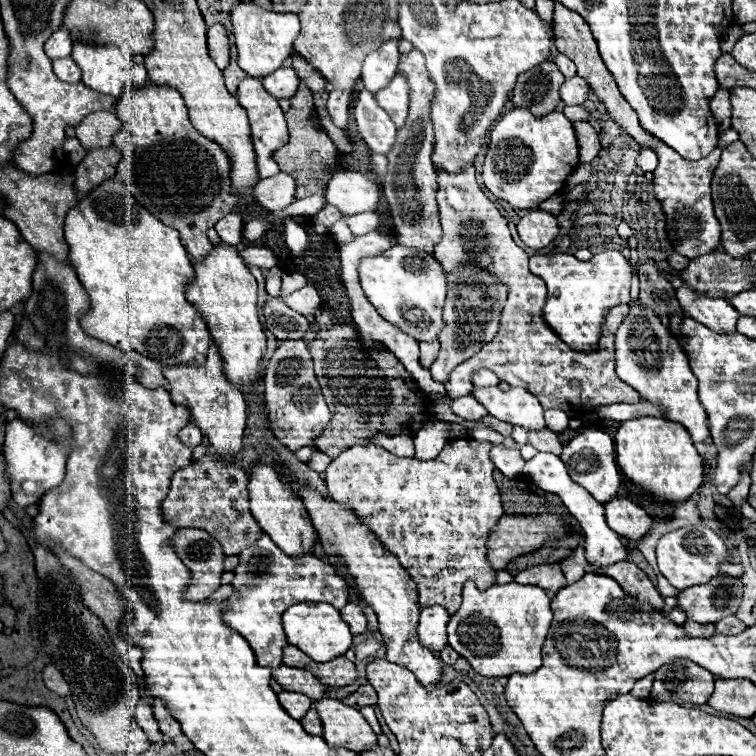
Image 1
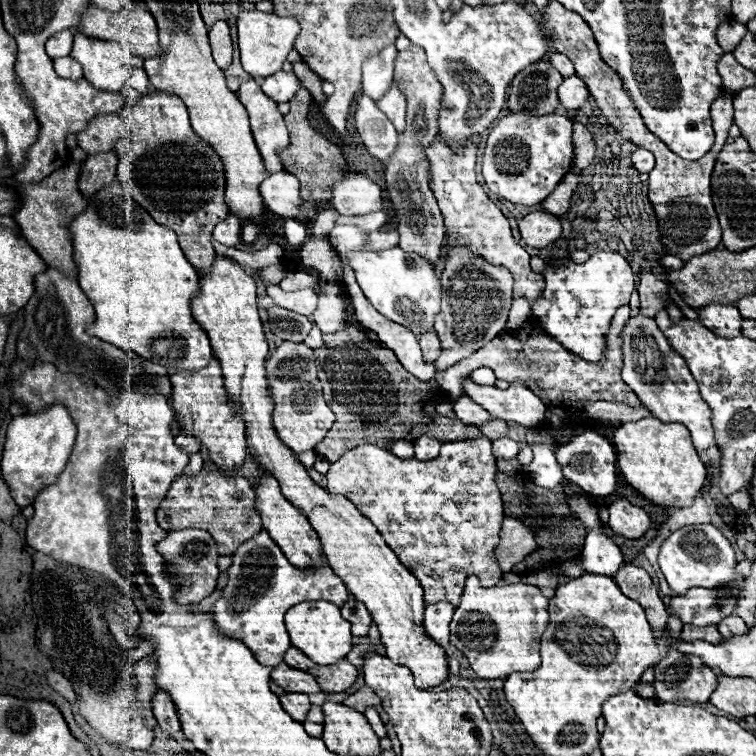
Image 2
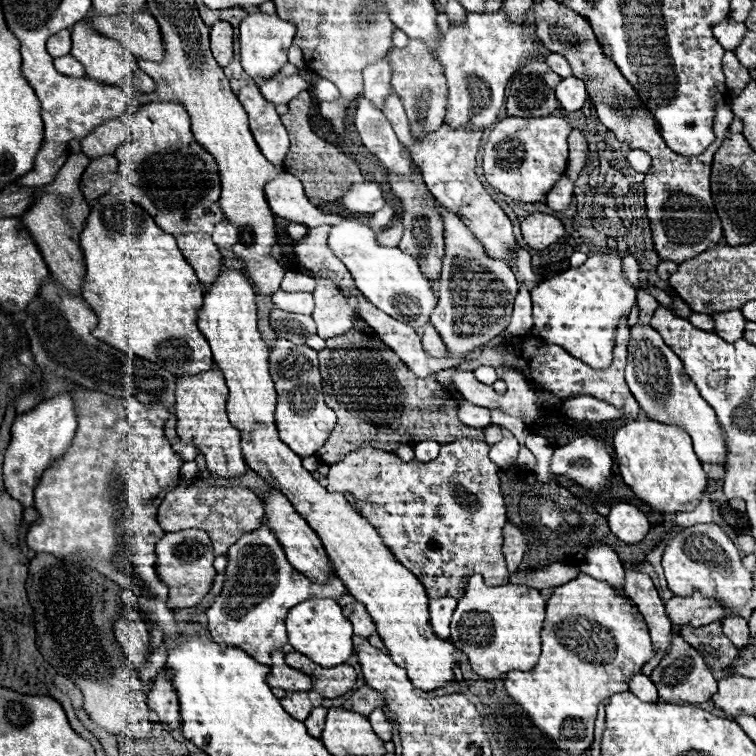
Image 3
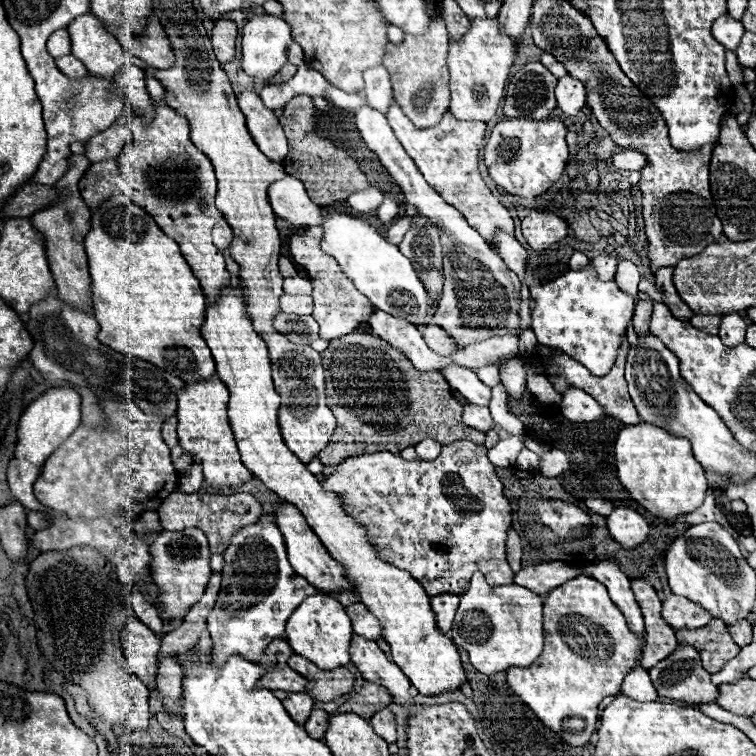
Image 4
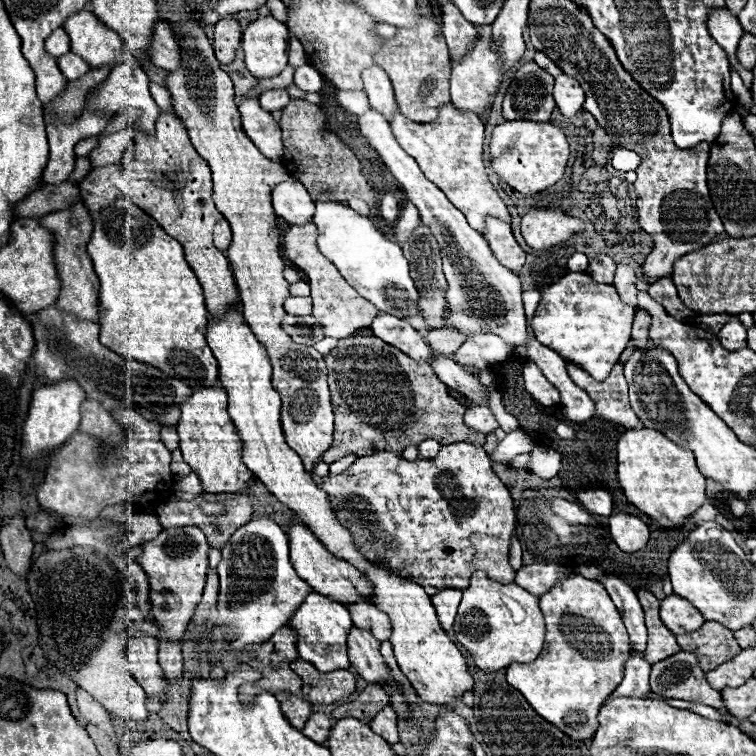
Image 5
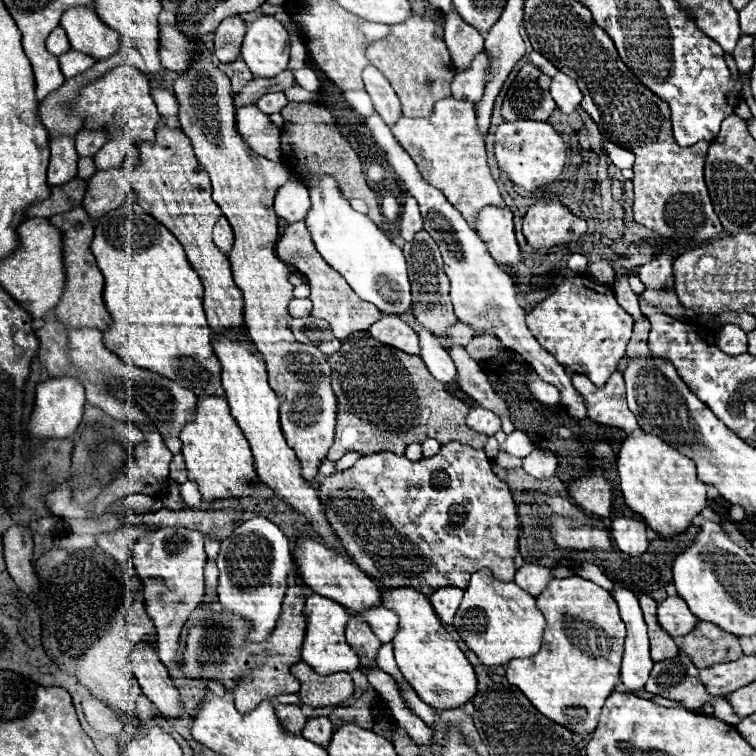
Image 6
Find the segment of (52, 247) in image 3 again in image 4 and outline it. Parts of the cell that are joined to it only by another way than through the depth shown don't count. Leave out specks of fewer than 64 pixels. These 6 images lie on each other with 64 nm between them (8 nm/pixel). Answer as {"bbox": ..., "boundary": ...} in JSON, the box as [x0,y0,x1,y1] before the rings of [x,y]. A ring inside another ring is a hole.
{"bbox":[30,156,92,312],"boundary":[[[72,156],[68,172],[58,182],[58,186],[62,190],[60,202],[56,206],[50,206],[50,208],[40,210],[34,216],[30,216],[34,228],[46,236],[46,254],[48,254],[48,262],[50,262],[50,270],[54,274],[56,286],[58,286],[58,298],[62,298],[62,302],[72,304],[74,308],[78,308],[82,312],[92,312],[92,298],[90,298],[92,278],[90,278],[88,260],[86,260],[86,252],[84,252],[84,238],[90,230],[92,214],[78,192],[78,182],[90,165],[91,162],[86,156]]]}

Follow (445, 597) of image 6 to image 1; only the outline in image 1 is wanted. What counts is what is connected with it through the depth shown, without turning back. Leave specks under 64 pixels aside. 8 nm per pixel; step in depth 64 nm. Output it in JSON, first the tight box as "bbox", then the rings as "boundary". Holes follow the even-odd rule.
{"bbox":[418,606,450,652],"boundary":[[[428,606],[420,612],[420,624],[418,624],[418,636],[424,646],[428,646],[434,652],[440,652],[448,644],[446,636],[446,624],[450,622],[450,614],[442,606]]]}

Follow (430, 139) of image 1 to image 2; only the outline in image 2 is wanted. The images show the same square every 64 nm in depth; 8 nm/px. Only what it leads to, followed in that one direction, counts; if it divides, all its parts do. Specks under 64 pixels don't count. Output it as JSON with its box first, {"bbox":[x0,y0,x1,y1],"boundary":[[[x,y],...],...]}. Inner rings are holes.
{"bbox":[386,44,444,264],"boundary":[[[414,44],[408,50],[398,52],[394,62],[394,82],[404,92],[408,104],[408,126],[400,134],[398,150],[386,166],[386,190],[396,208],[400,230],[398,246],[406,252],[418,252],[420,256],[426,256],[426,260],[430,260],[432,264],[438,264],[440,248],[444,246],[444,218],[428,186],[428,160],[424,156],[424,148],[438,134],[438,112],[444,88],[434,76],[434,70],[428,66],[426,52]]]}

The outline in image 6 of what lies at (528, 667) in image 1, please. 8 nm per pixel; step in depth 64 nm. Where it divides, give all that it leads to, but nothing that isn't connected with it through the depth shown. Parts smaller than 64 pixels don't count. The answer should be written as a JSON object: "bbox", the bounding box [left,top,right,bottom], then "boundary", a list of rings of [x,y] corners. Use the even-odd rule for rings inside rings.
{"bbox":[454,568,544,666],"boundary":[[[482,568],[472,574],[462,604],[454,616],[454,626],[462,640],[476,652],[482,664],[500,666],[512,658],[528,658],[540,650],[544,616],[536,608],[536,598],[514,582],[500,582],[490,570]]]}

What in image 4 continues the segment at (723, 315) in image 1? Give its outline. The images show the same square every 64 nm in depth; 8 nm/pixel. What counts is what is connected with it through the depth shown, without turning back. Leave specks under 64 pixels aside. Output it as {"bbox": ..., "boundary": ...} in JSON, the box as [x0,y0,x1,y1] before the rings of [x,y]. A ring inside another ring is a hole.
{"bbox":[720,314,746,348],"boundary":[[[728,314],[722,318],[720,324],[720,338],[724,344],[730,344],[730,348],[734,348],[734,344],[742,344],[744,342],[744,334],[746,334],[746,322],[740,314]]]}

